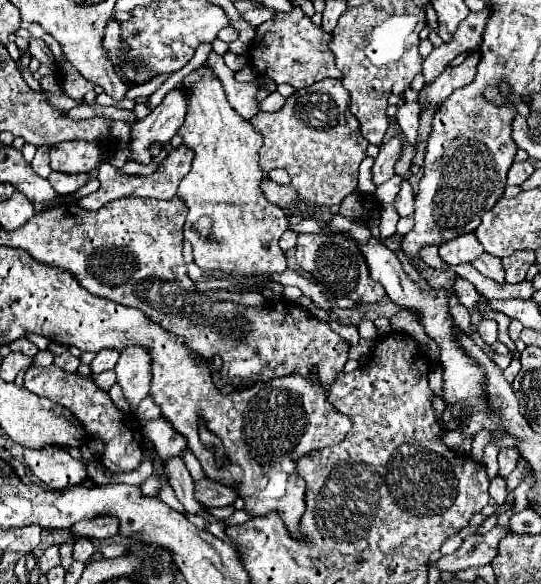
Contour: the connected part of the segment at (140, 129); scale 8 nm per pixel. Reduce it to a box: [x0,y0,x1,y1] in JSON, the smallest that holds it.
[130,83,188,163]

